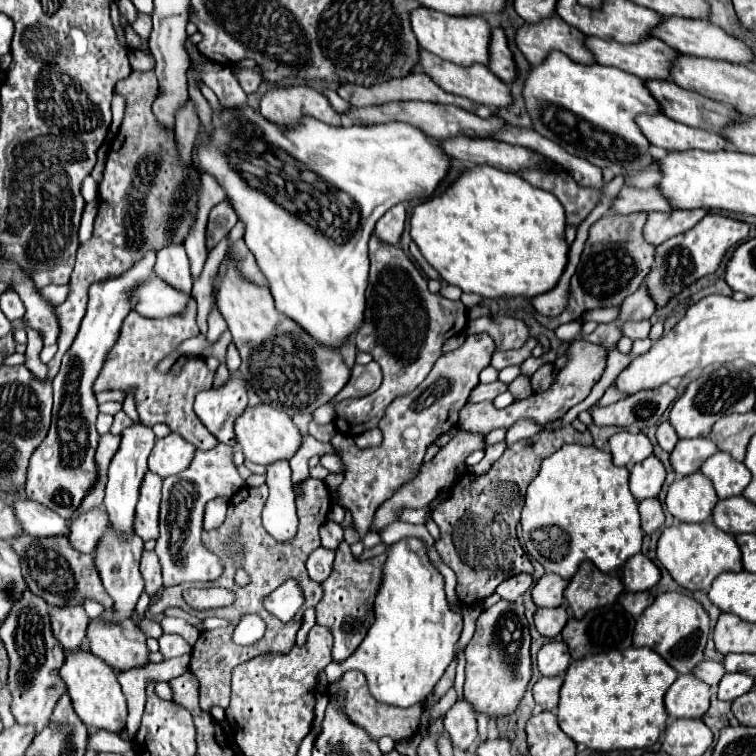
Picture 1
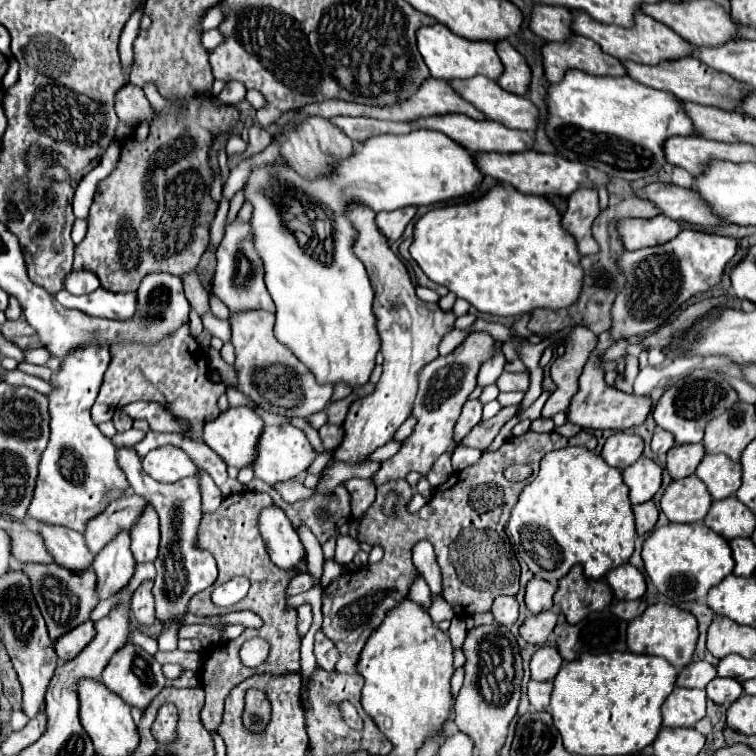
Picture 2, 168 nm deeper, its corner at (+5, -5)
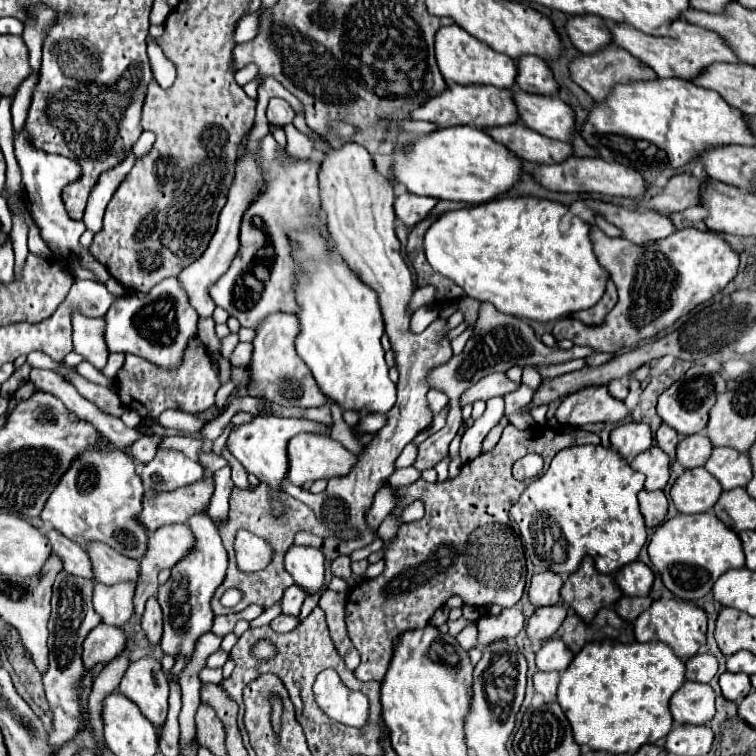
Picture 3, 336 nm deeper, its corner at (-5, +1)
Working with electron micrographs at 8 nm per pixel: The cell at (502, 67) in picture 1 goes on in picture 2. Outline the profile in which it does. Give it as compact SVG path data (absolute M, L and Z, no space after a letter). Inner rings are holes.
M498 40L496 42L496 52L504 64L504 72L500 80L496 80L506 92L512 94L526 94L528 84L530 84L530 68L526 60L512 48L508 40Z

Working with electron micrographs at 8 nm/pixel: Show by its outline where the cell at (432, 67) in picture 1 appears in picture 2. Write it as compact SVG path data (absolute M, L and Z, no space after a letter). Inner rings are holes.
M474 76L472 80L452 80L448 84L466 102L474 104L480 112L484 112L486 118L502 122L508 128L534 130L538 124L536 106L524 96L508 94L494 80Z

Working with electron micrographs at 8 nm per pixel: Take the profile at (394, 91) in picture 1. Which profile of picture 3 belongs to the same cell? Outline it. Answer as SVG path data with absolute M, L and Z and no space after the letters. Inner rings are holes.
M450 84L442 94L430 98L422 108L412 112L412 120L428 120L434 122L438 128L448 128L448 126L458 126L458 124L468 124L476 126L480 130L488 130L494 126L504 126L504 124L514 124L520 120L514 94L510 90L498 90L494 86L460 86L460 84Z

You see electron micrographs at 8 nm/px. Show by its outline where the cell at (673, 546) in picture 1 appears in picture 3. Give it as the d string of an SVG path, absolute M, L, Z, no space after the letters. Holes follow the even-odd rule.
M714 512L692 516L678 514L676 518L660 524L650 538L648 556L654 568L660 572L664 586L676 598L688 602L704 598L726 570L744 566L744 552L738 534L718 522Z

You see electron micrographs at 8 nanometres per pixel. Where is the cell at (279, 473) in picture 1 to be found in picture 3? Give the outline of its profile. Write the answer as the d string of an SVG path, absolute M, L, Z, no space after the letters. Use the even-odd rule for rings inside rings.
M292 546L284 556L286 570L292 574L294 582L312 594L322 594L324 586L324 556L320 550L306 546Z

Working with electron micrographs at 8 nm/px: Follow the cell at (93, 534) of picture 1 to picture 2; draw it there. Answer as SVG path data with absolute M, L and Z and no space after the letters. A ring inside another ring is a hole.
M126 494L120 500L112 500L100 516L94 516L94 520L88 520L88 528L84 528L84 540L88 544L88 550L92 554L100 552L122 528L130 530L130 526L136 522L138 514L142 512L146 500L136 494Z

